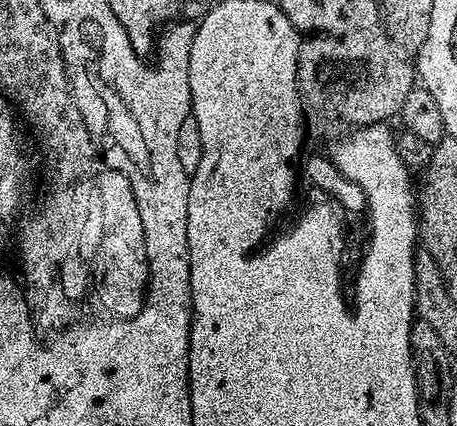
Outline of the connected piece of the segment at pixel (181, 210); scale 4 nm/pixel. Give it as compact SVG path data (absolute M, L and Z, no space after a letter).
M107 16L105 58L121 68L117 76L119 88L131 100L135 114L139 114L139 192L133 197L137 214L179 216L181 222L187 222L191 177L177 158L177 130L181 130L181 122L191 115L189 50L194 37L195 24L186 18L164 27L157 40L159 61L155 68L150 68L144 57L133 50L125 26Z

